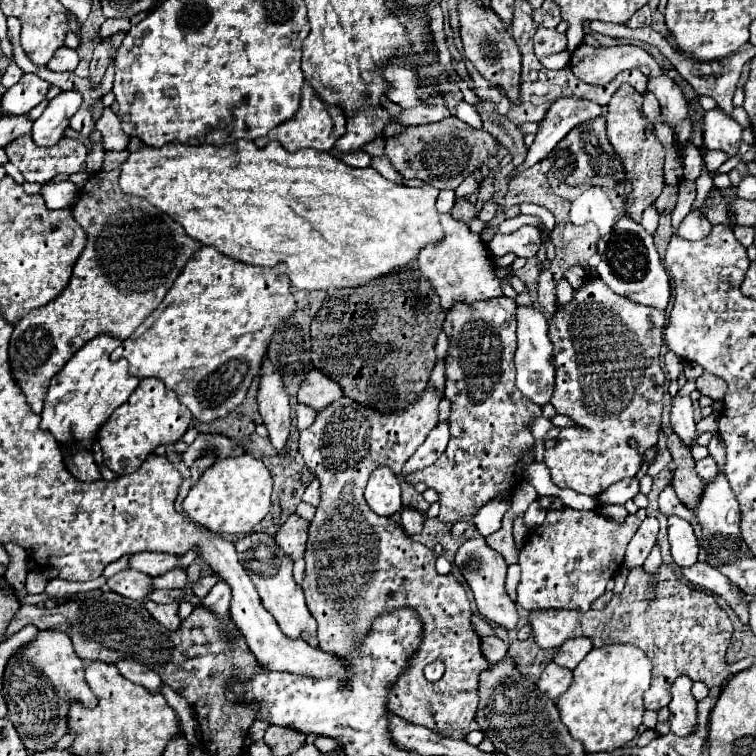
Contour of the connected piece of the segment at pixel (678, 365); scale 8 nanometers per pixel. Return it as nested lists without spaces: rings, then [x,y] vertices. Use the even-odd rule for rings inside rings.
[[[668,352],[668,354],[666,354],[664,364],[666,364],[666,372],[668,372],[668,378],[670,378],[670,380],[676,380],[676,378],[682,374],[684,360],[682,360],[680,356],[676,356],[674,352]]]

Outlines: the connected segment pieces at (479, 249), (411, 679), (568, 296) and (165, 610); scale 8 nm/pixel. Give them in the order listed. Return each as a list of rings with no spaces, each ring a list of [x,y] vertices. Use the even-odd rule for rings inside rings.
[[[440,214],[440,222],[446,238],[442,244],[424,248],[418,256],[418,270],[424,278],[428,278],[430,286],[440,298],[444,310],[448,310],[456,302],[480,302],[502,296],[500,280],[496,278],[496,264],[490,248],[482,242],[480,234],[474,234],[464,222],[452,218],[450,214]]]
[[[426,388],[424,394],[414,404],[408,404],[406,410],[394,414],[380,414],[372,408],[354,404],[354,400],[342,396],[342,400],[336,400],[332,404],[332,408],[324,408],[322,412],[318,412],[314,424],[308,430],[302,430],[298,440],[298,452],[302,454],[304,464],[320,480],[320,504],[308,528],[308,544],[304,554],[306,574],[302,582],[308,610],[318,622],[318,648],[338,658],[352,658],[356,656],[354,652],[358,652],[358,646],[366,640],[370,626],[378,616],[398,608],[412,608],[420,616],[422,638],[420,646],[414,650],[414,656],[410,656],[408,660],[410,666],[390,686],[388,710],[398,716],[404,716],[404,720],[410,720],[434,732],[470,726],[480,700],[478,676],[492,664],[482,654],[482,640],[470,624],[472,610],[466,598],[466,590],[452,574],[436,574],[436,554],[432,550],[412,540],[392,518],[374,514],[364,500],[364,488],[370,472],[378,466],[388,466],[396,475],[400,475],[404,462],[416,452],[416,448],[426,440],[430,430],[438,424],[440,400],[442,396]],[[434,660],[444,662],[446,672],[438,682],[428,682],[424,678],[424,666]]]
[[[562,278],[562,282],[558,282],[558,292],[556,292],[556,296],[558,296],[558,304],[560,304],[560,306],[570,304],[570,300],[572,300],[572,296],[574,296],[574,288],[568,284],[566,278]]]
[[[152,600],[144,602],[146,610],[154,616],[154,620],[158,620],[164,628],[178,628],[180,618],[178,618],[178,604],[156,604]]]

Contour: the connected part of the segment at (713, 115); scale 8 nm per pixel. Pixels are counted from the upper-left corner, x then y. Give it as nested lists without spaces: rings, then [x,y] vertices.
[[[722,108],[706,110],[704,112],[704,146],[706,148],[718,148],[728,152],[728,156],[738,154],[742,126],[726,114]]]

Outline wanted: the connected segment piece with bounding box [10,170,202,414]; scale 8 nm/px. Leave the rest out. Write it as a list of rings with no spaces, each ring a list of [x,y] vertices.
[[[118,170],[98,172],[88,178],[88,182],[80,188],[80,198],[72,208],[74,218],[88,234],[88,244],[80,258],[76,260],[72,278],[66,290],[52,300],[50,304],[32,310],[24,316],[12,332],[10,340],[10,366],[18,384],[22,384],[22,392],[34,412],[42,412],[44,398],[50,386],[50,380],[60,368],[94,336],[98,334],[114,334],[116,338],[126,340],[164,300],[170,286],[190,260],[190,256],[202,246],[198,240],[186,236],[184,228],[166,218],[164,212],[156,210],[150,202],[124,194],[118,188]]]

